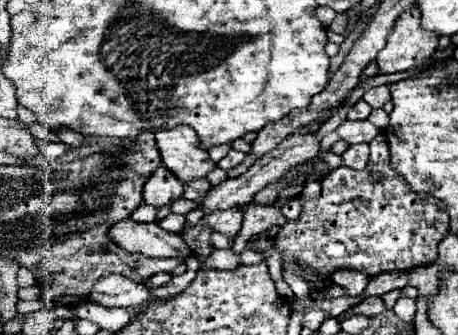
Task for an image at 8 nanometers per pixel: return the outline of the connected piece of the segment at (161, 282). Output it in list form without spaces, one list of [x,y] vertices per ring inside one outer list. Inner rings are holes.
[[[158,273],[158,275],[152,275],[150,279],[146,279],[146,281],[148,281],[148,283],[146,283],[146,287],[148,287],[150,291],[154,291],[154,289],[164,287],[166,283],[170,283],[170,279],[172,279],[172,275],[170,275],[170,273]]]

